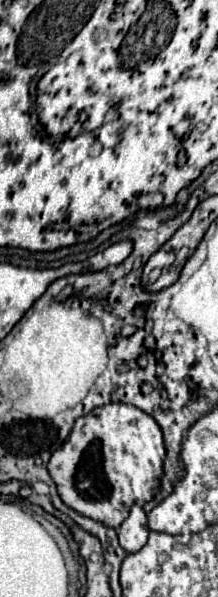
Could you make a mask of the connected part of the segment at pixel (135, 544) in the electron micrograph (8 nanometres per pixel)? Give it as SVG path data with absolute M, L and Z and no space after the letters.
M131 506L131 512L127 516L127 520L119 526L117 534L119 534L119 544L127 550L127 552L137 552L145 546L147 536L149 536L149 528L145 524L145 510L141 506Z

